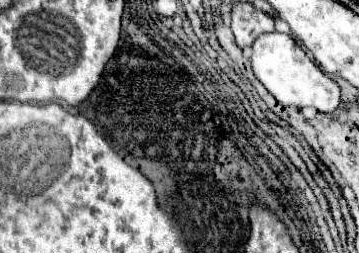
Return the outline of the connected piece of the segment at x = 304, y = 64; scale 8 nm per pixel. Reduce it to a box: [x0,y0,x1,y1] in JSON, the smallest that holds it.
[251,33,339,113]

